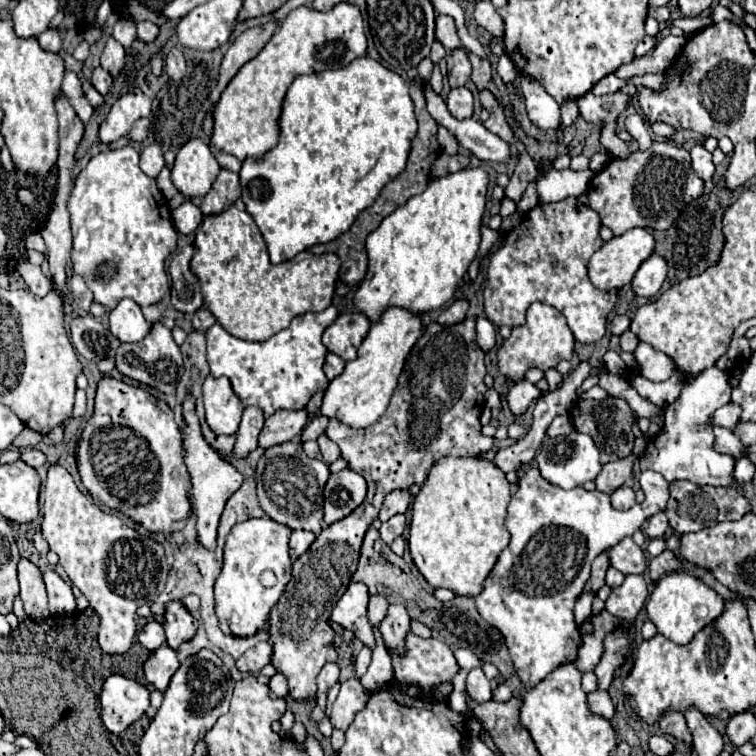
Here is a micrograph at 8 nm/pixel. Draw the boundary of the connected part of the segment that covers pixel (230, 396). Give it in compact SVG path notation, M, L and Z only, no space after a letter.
M209 375L203 383L203 403L209 427L219 435L233 435L239 429L243 401L235 395L227 377Z

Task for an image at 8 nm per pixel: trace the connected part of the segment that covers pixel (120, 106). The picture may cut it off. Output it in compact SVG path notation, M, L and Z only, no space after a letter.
M129 93L119 97L107 119L101 123L99 129L99 139L101 143L109 145L113 141L117 141L119 137L127 135L133 127L133 123L141 117L151 117L151 99L145 97L143 93Z

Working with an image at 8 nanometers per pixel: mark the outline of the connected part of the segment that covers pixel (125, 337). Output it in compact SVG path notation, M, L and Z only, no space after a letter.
M123 299L109 315L109 329L121 343L137 343L149 333L149 325L131 299Z

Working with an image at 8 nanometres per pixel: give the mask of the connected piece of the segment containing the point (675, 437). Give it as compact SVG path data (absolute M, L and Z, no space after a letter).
M717 367L701 371L697 377L687 379L679 399L663 409L663 427L655 437L649 439L645 453L639 457L641 471L657 471L669 483L675 479L687 479L695 485L723 485L737 487L733 483L735 459L713 451L713 425L711 415L731 401L731 377Z

